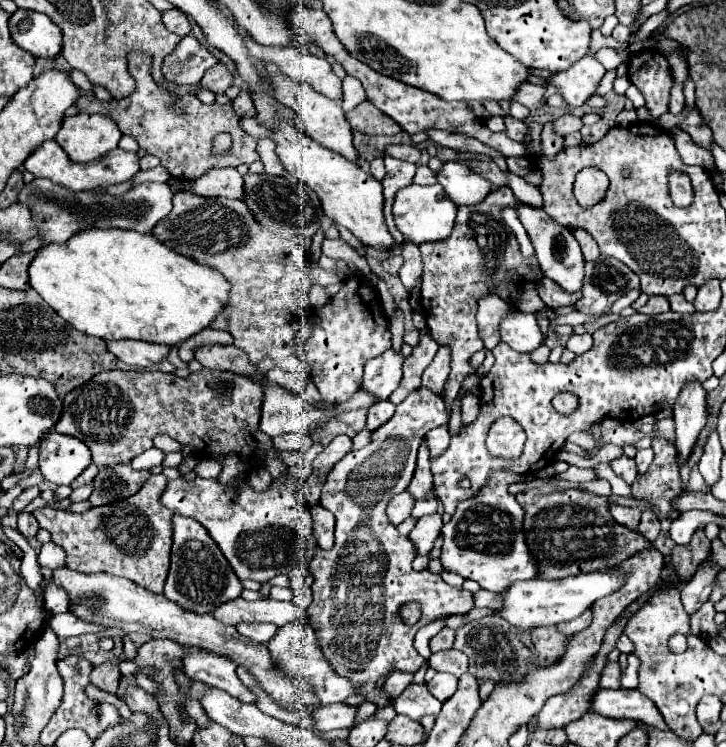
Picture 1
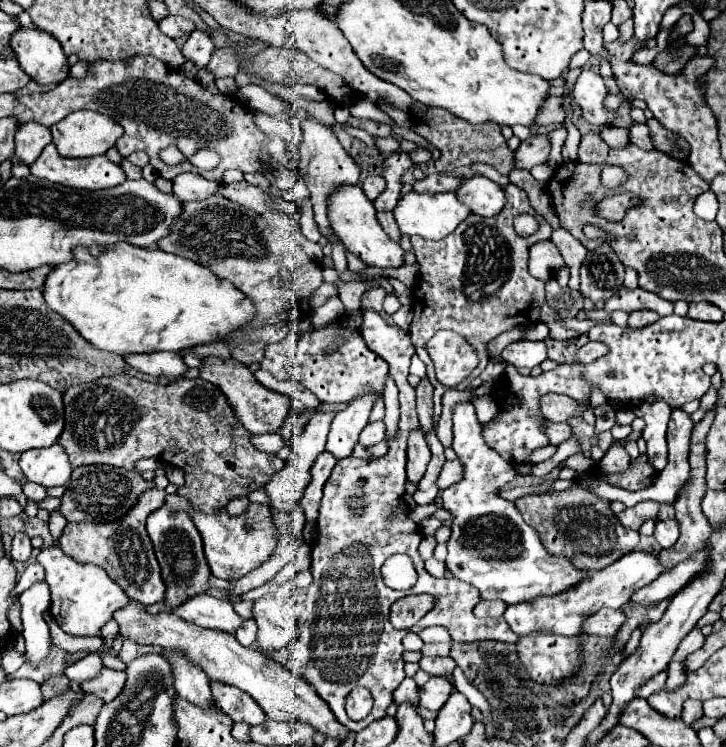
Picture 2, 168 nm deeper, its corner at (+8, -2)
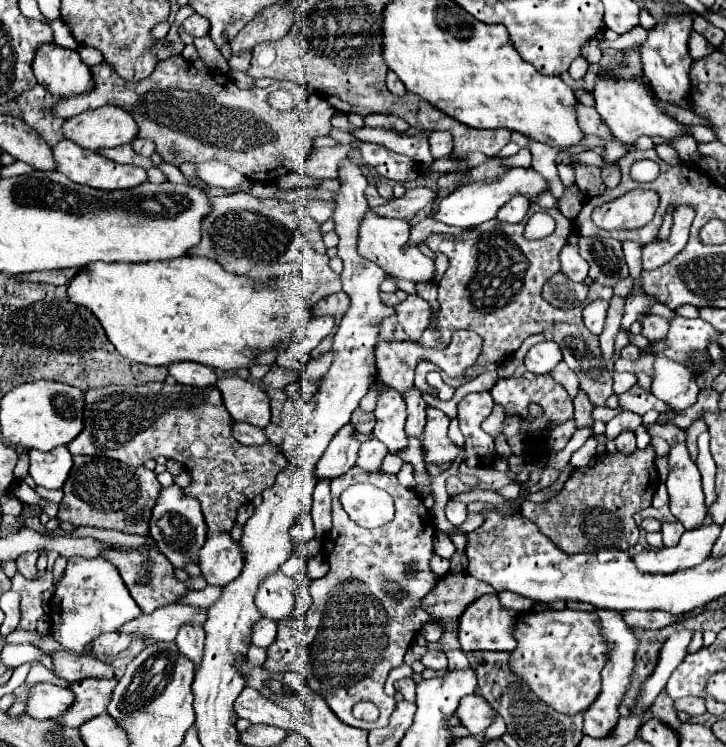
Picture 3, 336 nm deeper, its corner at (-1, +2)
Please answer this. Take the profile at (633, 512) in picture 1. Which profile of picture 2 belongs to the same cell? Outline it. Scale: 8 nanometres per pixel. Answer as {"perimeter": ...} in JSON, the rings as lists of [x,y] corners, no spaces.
{"perimeter":[[[646,501],[646,503],[638,503],[630,509],[624,509],[620,515],[618,515],[618,521],[628,527],[628,529],[634,529],[638,531],[640,525],[646,521],[646,519],[654,519],[658,515],[658,509],[660,509],[660,503],[656,501]]]}

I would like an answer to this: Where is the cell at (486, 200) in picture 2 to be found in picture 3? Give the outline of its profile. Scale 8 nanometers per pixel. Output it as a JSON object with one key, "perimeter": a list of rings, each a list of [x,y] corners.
{"perimeter":[[[517,195],[499,211],[497,219],[503,223],[521,223],[525,219],[527,211],[529,211],[529,201],[525,197]]]}

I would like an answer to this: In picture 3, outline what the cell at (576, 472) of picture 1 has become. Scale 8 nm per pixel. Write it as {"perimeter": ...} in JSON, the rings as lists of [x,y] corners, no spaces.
{"perimeter":[[[647,425],[651,435],[659,435],[663,439],[669,441],[671,445],[671,453],[669,453],[669,475],[665,479],[665,487],[669,493],[669,509],[675,515],[675,519],[687,529],[697,529],[703,525],[703,519],[707,515],[707,507],[705,507],[705,497],[703,497],[703,489],[701,489],[701,473],[697,469],[697,465],[691,461],[691,457],[687,455],[687,447],[685,447],[685,431],[677,429],[675,425]]]}

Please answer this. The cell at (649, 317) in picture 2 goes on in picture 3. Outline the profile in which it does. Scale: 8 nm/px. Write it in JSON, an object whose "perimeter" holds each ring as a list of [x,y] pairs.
{"perimeter":[[[645,315],[645,319],[643,319],[643,337],[645,339],[661,341],[663,337],[667,337],[667,329],[669,329],[669,323],[663,317]]]}

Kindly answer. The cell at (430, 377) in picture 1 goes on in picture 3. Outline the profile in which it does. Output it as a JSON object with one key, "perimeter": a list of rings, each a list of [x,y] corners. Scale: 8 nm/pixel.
{"perimeter":[[[429,407],[427,409],[427,425],[423,433],[423,449],[425,449],[425,463],[427,465],[445,465],[453,463],[459,455],[459,447],[455,447],[447,437],[449,417]]]}

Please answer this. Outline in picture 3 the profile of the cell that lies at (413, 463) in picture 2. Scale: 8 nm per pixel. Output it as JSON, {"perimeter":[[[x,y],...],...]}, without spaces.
{"perimeter":[[[409,389],[401,395],[407,405],[407,423],[405,433],[417,439],[423,439],[423,427],[427,419],[427,403],[423,399],[423,393],[419,389]]]}

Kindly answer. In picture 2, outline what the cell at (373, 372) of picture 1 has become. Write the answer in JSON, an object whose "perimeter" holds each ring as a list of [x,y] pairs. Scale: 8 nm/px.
{"perimeter":[[[376,393],[358,395],[354,401],[348,403],[348,407],[344,411],[336,413],[336,417],[334,417],[332,425],[330,425],[325,450],[334,453],[338,459],[344,459],[344,457],[348,457],[352,453],[360,431],[364,429],[364,425],[370,419],[376,397],[378,397]]]}

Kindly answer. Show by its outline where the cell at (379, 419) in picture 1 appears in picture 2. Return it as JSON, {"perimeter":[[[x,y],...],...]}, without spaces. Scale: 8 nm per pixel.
{"perimeter":[[[372,421],[366,425],[366,429],[362,429],[360,433],[360,445],[362,447],[370,447],[380,443],[386,437],[386,425],[384,421]]]}

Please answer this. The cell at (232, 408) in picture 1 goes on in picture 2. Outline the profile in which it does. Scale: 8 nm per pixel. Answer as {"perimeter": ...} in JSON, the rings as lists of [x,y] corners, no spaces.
{"perimeter":[[[128,375],[100,377],[92,383],[74,385],[64,391],[64,431],[58,443],[66,449],[72,467],[104,463],[122,469],[134,469],[134,461],[142,457],[156,457],[162,463],[180,467],[186,471],[186,487],[178,493],[190,497],[192,505],[204,513],[216,513],[226,507],[238,495],[248,495],[250,491],[266,485],[274,473],[284,467],[278,455],[262,453],[250,445],[250,433],[238,421],[234,409],[226,401],[226,395],[212,383],[196,377],[180,377],[170,385],[150,383]]]}

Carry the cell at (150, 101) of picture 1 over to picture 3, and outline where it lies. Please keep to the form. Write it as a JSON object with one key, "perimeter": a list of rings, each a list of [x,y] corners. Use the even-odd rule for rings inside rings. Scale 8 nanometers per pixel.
{"perimeter":[[[181,55],[159,61],[155,65],[155,71],[139,81],[139,83],[127,83],[123,81],[115,69],[111,69],[111,65],[107,65],[107,61],[95,65],[91,69],[93,77],[95,77],[95,89],[91,89],[89,93],[83,95],[75,95],[69,99],[59,99],[55,105],[55,115],[69,119],[73,115],[79,115],[87,109],[97,109],[103,105],[115,105],[121,107],[125,111],[129,111],[133,115],[133,119],[139,125],[139,135],[143,139],[151,139],[157,145],[157,153],[163,155],[163,159],[171,165],[181,165],[185,161],[189,163],[203,163],[209,159],[217,159],[227,163],[229,167],[237,169],[241,175],[245,175],[251,181],[257,183],[271,183],[277,181],[279,175],[285,175],[289,171],[297,171],[297,173],[305,173],[307,171],[307,161],[315,149],[315,139],[329,135],[331,133],[331,115],[335,109],[331,109],[331,105],[327,101],[321,101],[317,109],[311,109],[307,105],[307,91],[291,81],[277,81],[273,85],[269,85],[267,89],[245,89],[241,91],[227,75],[219,75],[219,73],[201,73],[193,67],[193,63],[189,63],[187,59],[183,59]],[[275,89],[289,89],[295,97],[297,107],[289,113],[281,113],[275,111],[273,107],[267,105],[267,95]]]}

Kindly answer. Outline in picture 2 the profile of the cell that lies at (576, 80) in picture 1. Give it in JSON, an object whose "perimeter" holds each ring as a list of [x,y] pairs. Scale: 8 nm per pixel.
{"perimeter":[[[582,71],[576,85],[574,85],[574,91],[572,91],[572,97],[574,101],[580,105],[582,109],[582,117],[592,123],[592,125],[606,125],[608,121],[612,121],[614,113],[612,111],[606,111],[602,101],[604,101],[604,95],[608,93],[608,89],[604,87],[604,81],[598,73],[594,71]]]}

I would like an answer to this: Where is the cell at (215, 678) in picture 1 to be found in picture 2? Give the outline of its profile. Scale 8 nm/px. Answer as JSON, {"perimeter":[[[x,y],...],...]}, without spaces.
{"perimeter":[[[212,681],[212,695],[216,705],[228,715],[232,717],[232,721],[244,721],[248,725],[260,725],[266,721],[266,713],[258,707],[258,703],[244,691],[240,691],[238,687],[220,683],[220,681]]]}

